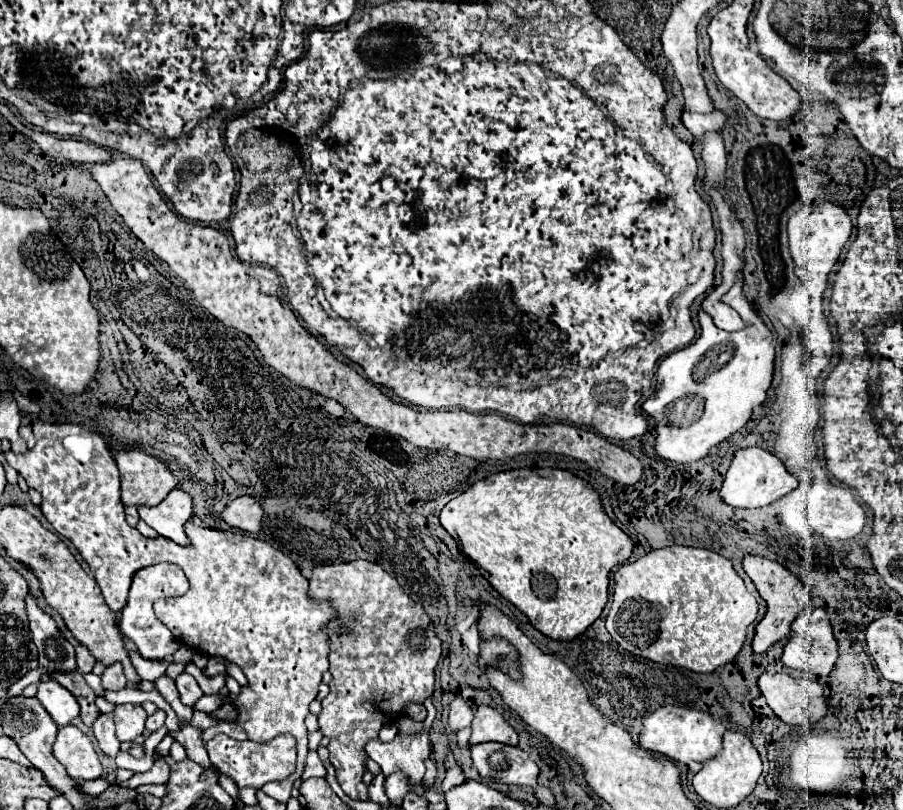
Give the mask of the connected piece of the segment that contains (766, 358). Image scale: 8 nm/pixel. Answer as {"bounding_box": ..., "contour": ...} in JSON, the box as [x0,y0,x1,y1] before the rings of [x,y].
{"bounding_box":[642,278,772,464],"contour":[[[742,278],[722,300],[744,316],[746,326],[738,332],[718,330],[710,316],[700,310],[698,320],[702,332],[698,340],[660,362],[656,372],[658,390],[642,404],[644,414],[654,420],[654,452],[664,460],[688,464],[704,458],[712,446],[732,436],[750,420],[752,410],[766,400],[772,384],[772,336],[744,298]]]}

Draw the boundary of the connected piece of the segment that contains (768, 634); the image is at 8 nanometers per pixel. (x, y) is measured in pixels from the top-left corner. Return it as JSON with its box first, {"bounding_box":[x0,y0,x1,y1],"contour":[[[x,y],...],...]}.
{"bounding_box":[744,556,808,654],"contour":[[[746,556],[744,558],[744,572],[750,576],[750,580],[756,584],[758,594],[764,598],[766,602],[766,614],[764,618],[756,624],[756,634],[752,640],[752,652],[754,654],[762,654],[766,652],[774,642],[786,638],[790,634],[790,622],[796,618],[796,614],[808,604],[808,590],[804,588],[804,584],[792,574],[788,572],[782,564],[766,560],[766,558],[758,558],[758,556]]]}

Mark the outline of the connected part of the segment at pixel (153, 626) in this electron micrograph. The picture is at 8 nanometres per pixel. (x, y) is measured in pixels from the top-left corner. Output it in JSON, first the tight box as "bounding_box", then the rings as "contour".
{"bounding_box":[120,564,188,658],"contour":[[[154,564],[154,566],[146,566],[140,568],[134,578],[132,578],[132,586],[130,586],[130,594],[128,594],[128,602],[126,608],[122,608],[122,616],[120,616],[120,632],[134,642],[136,650],[144,656],[144,658],[170,658],[178,648],[180,642],[172,636],[172,632],[156,618],[154,614],[154,602],[158,598],[166,598],[166,596],[182,596],[188,590],[188,580],[186,574],[182,572],[182,568],[178,568],[176,564]]]}

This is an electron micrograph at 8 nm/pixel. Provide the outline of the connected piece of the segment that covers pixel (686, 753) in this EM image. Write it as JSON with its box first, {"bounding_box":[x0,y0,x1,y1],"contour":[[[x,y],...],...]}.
{"bounding_box":[640,706,726,764],"contour":[[[662,706],[644,718],[644,730],[640,734],[640,746],[652,752],[660,752],[676,762],[690,764],[690,762],[704,762],[718,752],[722,752],[722,736],[726,728],[722,722],[716,722],[710,714],[698,710],[686,710],[676,706]]]}

